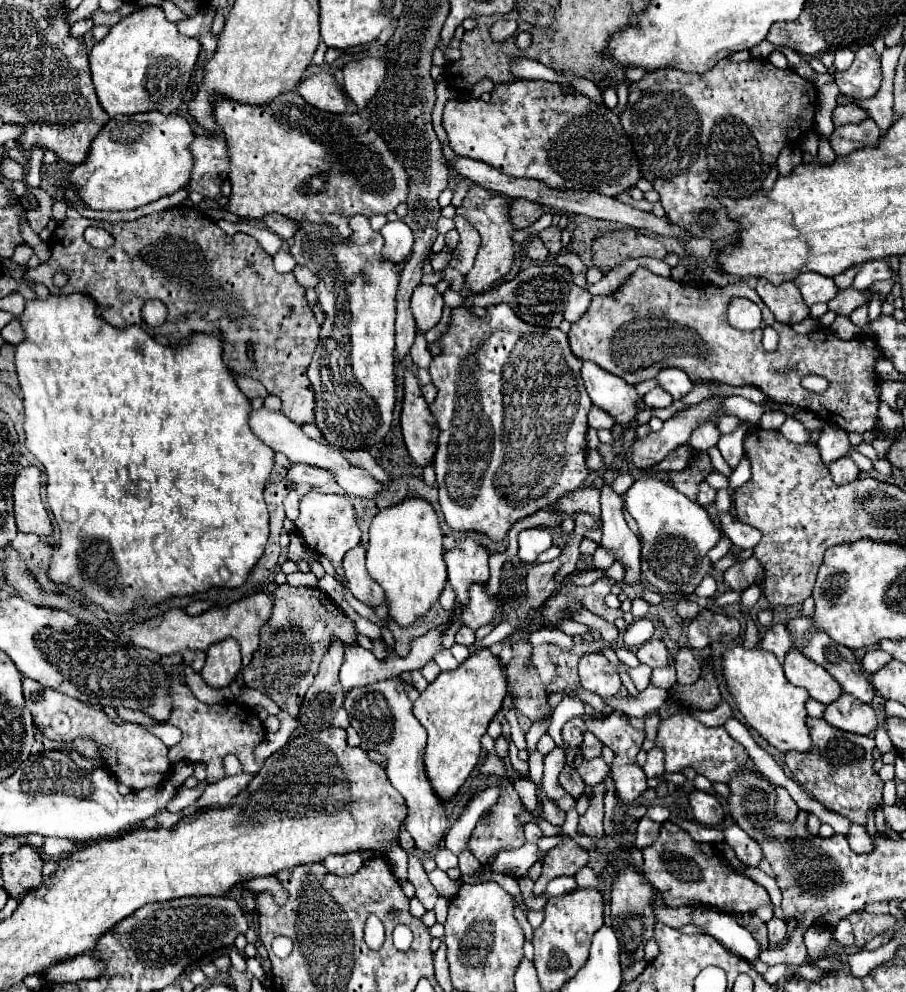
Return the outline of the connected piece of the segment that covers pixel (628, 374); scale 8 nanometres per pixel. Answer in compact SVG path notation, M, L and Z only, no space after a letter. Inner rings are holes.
M639 268L633 272L619 290L605 294L605 296L593 296L591 306L587 312L571 326L569 332L569 344L573 354L579 360L593 360L597 366L605 368L607 372L621 376L629 384L639 384L643 380L655 378L665 368L679 368L687 372L687 376L699 384L699 382L719 382L719 384L731 384L731 386L757 386L763 390L767 398L773 402L787 402L797 404L805 410L815 412L821 420L833 422L841 426L847 432L869 432L875 428L877 422L877 406L879 406L879 386L875 372L875 362L883 358L881 348L877 346L877 340L873 336L859 334L851 340L841 340L837 334L833 334L829 328L817 330L811 334L797 334L789 324L779 324L769 308L761 302L759 294L749 288L743 280L727 284L723 288L711 286L711 284L697 284L689 286L683 282L675 282L671 278L657 276L645 268ZM733 296L743 296L753 300L761 312L763 322L753 332L743 332L733 328L727 322L727 306ZM765 326L773 326L779 334L779 346L775 352L767 352L761 344L761 334ZM803 376L823 376L831 384L823 394L815 394L801 386Z

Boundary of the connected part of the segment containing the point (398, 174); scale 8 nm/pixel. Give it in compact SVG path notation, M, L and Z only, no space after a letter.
M285 92L285 94L279 94L277 98L273 98L269 104L265 106L249 106L249 104L241 104L237 100L231 100L231 98L219 98L215 96L213 98L213 116L215 116L215 122L219 124L219 128L223 130L225 138L229 140L229 156L231 156L231 168L229 168L229 174L231 174L231 186L233 186L233 196L231 200L227 202L226 208L229 212L241 216L241 218L263 218L265 214L271 214L271 212L279 212L291 220L309 220L309 222L327 222L327 224L333 224L339 234L343 238L347 238L351 234L349 230L349 224L347 220L355 214L363 214L363 216L377 216L377 214L389 214L393 212L401 202L405 202L407 198L407 174L403 170L403 166L395 160L395 156L389 152L389 148L385 146L385 142L377 136L375 130L371 130L367 126L367 122L363 122L357 114L329 114L329 112L323 112L323 110L317 110L315 106L309 106L301 94L297 92Z

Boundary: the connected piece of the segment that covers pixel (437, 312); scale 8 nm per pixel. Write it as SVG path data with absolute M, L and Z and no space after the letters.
M419 284L411 296L411 310L417 322L417 330L427 332L441 320L443 312L443 296L435 286Z

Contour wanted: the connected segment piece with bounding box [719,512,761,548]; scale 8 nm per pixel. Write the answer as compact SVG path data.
M729 512L721 514L721 528L725 530L725 536L739 548L755 548L761 540L761 532L749 524L743 524L735 520Z

